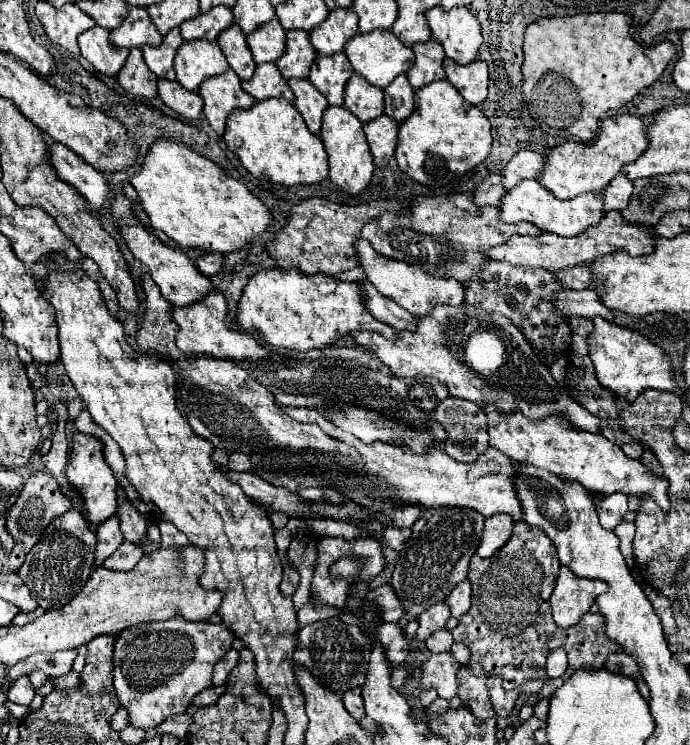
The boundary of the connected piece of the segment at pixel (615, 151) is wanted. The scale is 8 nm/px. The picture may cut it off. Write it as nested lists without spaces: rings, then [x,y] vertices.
[[[612,115],[602,121],[600,135],[590,143],[566,141],[548,151],[548,165],[542,171],[540,183],[552,191],[558,199],[574,199],[580,193],[602,191],[610,181],[624,169],[624,165],[634,163],[648,147],[648,121],[640,115]]]

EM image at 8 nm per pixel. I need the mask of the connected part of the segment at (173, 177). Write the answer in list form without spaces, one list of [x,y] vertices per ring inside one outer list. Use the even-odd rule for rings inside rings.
[[[156,141],[140,173],[130,183],[138,191],[152,227],[166,231],[180,247],[226,255],[250,247],[256,235],[266,233],[274,225],[268,207],[240,181],[226,177],[216,163],[174,141]]]

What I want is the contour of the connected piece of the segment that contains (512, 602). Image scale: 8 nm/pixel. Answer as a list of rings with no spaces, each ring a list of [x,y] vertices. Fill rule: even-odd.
[[[524,521],[516,523],[510,541],[490,559],[474,555],[470,561],[468,581],[472,583],[472,607],[460,617],[458,627],[452,629],[454,641],[464,643],[472,653],[470,663],[458,671],[458,697],[470,707],[470,711],[474,711],[474,715],[478,715],[478,719],[494,717],[500,729],[514,725],[524,703],[534,705],[538,699],[550,697],[570,675],[580,669],[602,669],[606,657],[618,651],[618,647],[606,639],[602,631],[602,615],[598,613],[586,613],[578,625],[568,629],[562,629],[554,623],[548,597],[556,585],[558,571],[560,561],[554,543],[540,527],[530,527]],[[558,647],[568,653],[568,669],[560,679],[552,679],[546,675],[544,665],[546,655]],[[490,675],[498,675],[504,681],[506,691],[516,689],[526,681],[544,681],[544,687],[536,695],[520,693],[514,711],[508,717],[500,717],[492,707],[486,687]]]

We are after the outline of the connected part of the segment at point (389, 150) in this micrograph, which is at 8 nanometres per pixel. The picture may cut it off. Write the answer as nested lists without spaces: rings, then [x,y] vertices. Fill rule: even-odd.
[[[380,115],[378,119],[364,125],[364,133],[376,167],[386,167],[396,151],[398,121],[390,119],[388,115]]]

